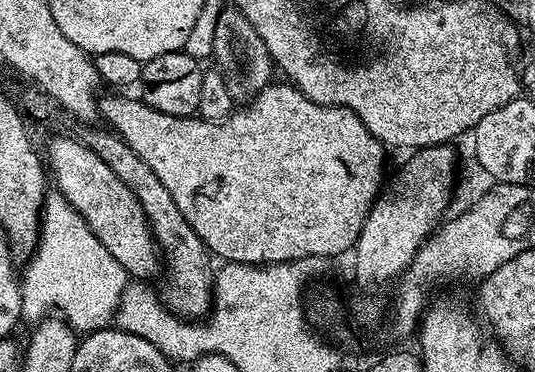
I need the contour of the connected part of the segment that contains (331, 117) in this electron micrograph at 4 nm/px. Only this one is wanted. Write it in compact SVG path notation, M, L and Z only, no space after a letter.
M271 82L264 90L260 90L249 102L243 103L241 107L225 116L222 120L203 120L197 115L193 116L173 116L164 114L152 106L148 106L141 98L126 96L130 94L118 94L122 96L103 95L99 101L99 111L101 119L110 120L109 127L118 133L120 139L128 142L128 146L144 158L149 169L164 182L168 194L172 194L172 202L176 202L180 214L196 230L196 234L206 243L207 249L219 261L230 261L232 263L244 263L253 265L272 265L288 263L292 260L304 259L306 256L319 256L331 258L338 256L341 252L349 253L358 241L360 230L370 213L370 207L374 201L379 199L382 188L382 167L386 164L386 152L381 140L378 140L360 122L360 118L352 110L339 108L337 104L317 104L308 99L299 88L295 88L289 82Z

